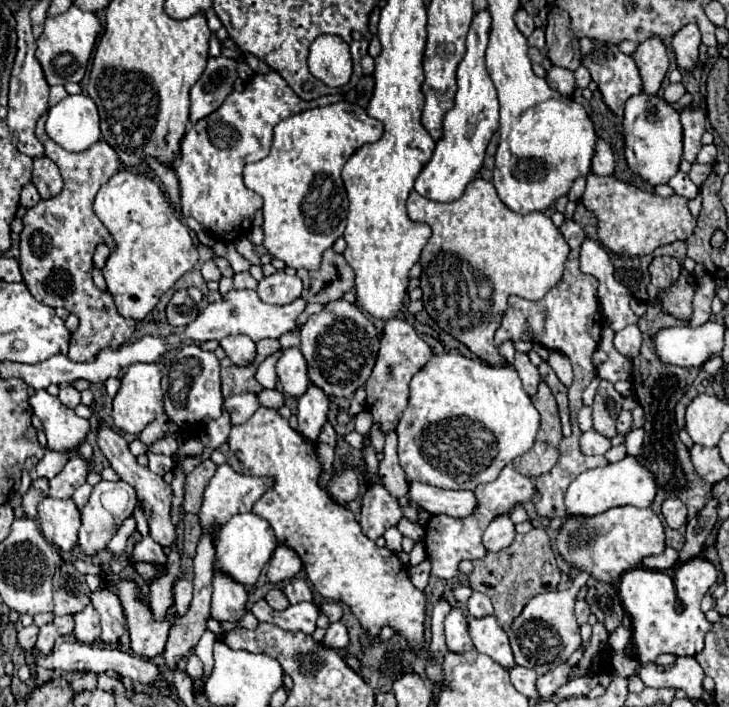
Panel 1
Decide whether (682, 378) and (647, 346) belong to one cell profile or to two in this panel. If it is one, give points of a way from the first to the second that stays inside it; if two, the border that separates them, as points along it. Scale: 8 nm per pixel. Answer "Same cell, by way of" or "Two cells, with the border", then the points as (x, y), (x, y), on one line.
Same cell, by way of (680, 372), (663, 371)

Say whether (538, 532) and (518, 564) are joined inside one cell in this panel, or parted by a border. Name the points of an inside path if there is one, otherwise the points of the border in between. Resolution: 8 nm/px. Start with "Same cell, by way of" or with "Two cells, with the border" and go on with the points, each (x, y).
Same cell, by way of (528, 551)

